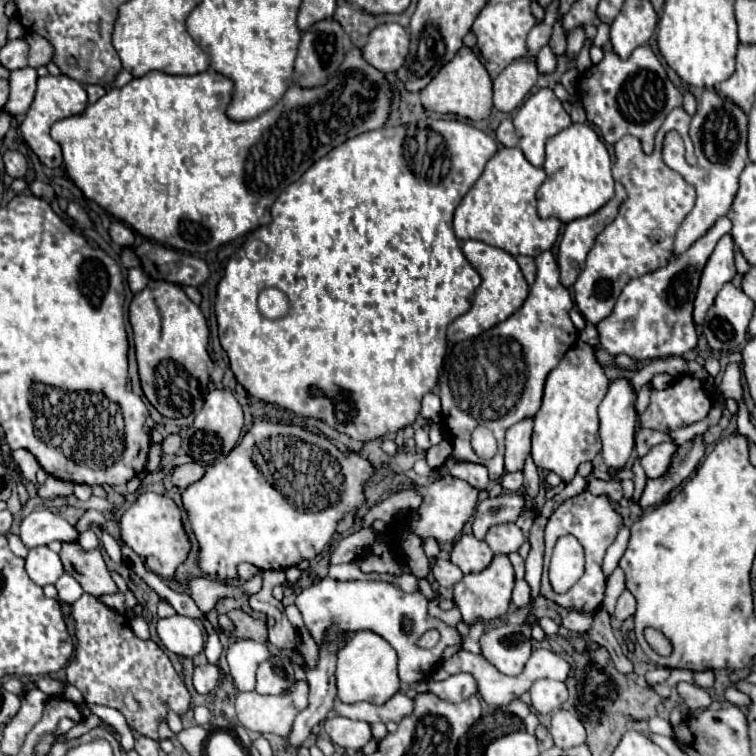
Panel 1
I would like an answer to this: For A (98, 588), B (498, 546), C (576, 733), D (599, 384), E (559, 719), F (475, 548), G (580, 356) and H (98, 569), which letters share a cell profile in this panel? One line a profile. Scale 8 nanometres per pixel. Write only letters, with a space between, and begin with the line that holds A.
A H
B
C E
D G
F

